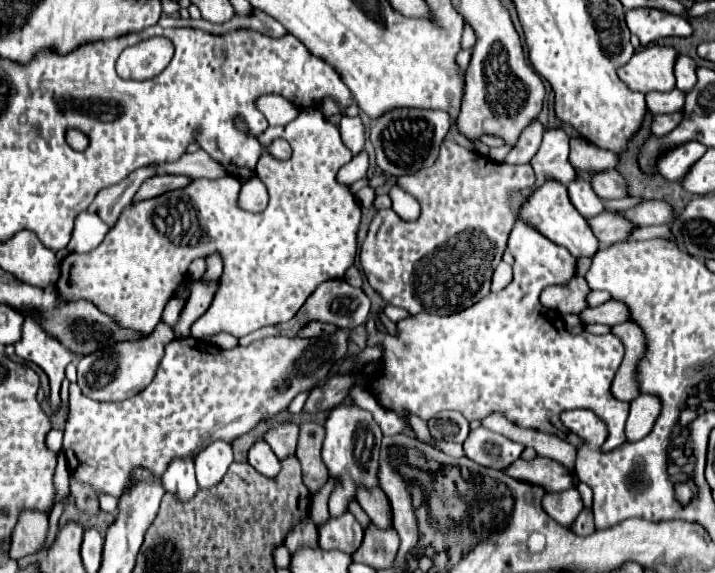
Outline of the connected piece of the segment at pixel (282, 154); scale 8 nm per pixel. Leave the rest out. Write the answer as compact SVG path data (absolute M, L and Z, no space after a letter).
M276 139L267 149L274 158L279 160L287 160L292 154L289 143L283 139Z

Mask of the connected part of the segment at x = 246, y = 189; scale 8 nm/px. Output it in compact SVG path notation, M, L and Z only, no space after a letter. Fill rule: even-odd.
M256 176L248 182L242 184L240 196L238 196L238 206L246 212L262 212L268 204L268 192L266 186L262 184L262 180L258 180Z

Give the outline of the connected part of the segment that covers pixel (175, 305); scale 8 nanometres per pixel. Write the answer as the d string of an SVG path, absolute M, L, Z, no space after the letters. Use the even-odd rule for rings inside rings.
M174 298L169 300L162 313L162 321L170 326L174 326L178 322L178 316L182 314L182 308L186 306L186 298Z

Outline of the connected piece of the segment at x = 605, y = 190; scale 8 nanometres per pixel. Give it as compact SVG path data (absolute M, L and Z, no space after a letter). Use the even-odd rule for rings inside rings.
M616 170L592 172L592 188L600 198L624 198L626 184Z

